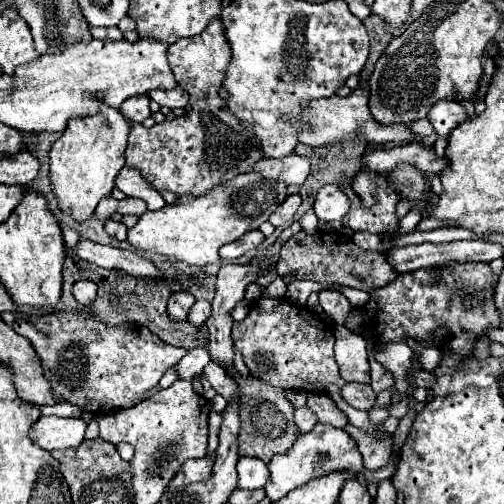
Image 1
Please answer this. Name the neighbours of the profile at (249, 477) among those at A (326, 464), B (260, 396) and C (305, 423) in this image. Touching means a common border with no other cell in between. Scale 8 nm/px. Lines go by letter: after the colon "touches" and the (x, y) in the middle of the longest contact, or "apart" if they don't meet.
A: touches (270, 475)
B: touches (255, 458)
C: apart

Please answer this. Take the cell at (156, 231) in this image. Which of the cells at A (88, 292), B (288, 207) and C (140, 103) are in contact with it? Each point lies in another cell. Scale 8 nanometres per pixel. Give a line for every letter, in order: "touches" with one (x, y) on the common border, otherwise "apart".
A: apart
B: touches (276, 208)
C: apart

